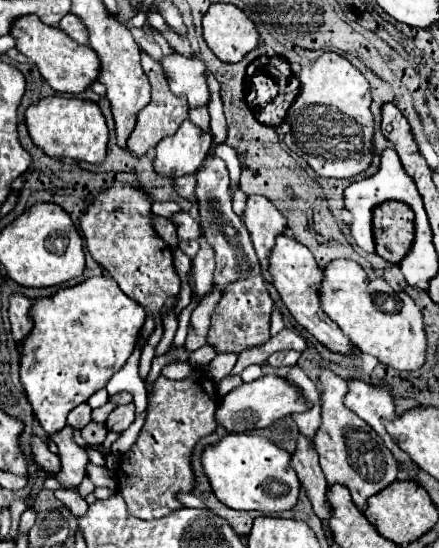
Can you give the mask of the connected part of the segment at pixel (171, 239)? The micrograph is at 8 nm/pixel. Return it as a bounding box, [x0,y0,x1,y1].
[152,214,178,250]

